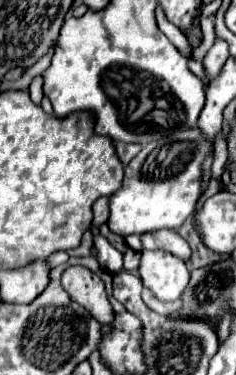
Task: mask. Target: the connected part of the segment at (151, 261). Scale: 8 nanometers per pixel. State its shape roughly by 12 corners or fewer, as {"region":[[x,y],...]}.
{"region":[[144,250],[140,278],[158,300],[178,300],[190,272],[162,250]]}

